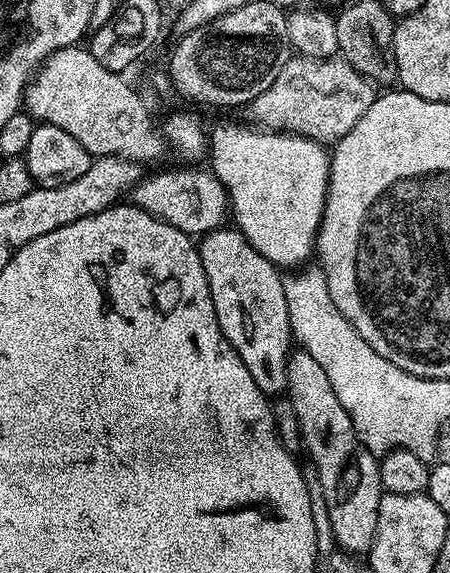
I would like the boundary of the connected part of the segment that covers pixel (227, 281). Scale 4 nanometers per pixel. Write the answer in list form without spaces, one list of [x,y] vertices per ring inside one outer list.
[[[219,225],[201,236],[197,244],[198,256],[208,277],[216,321],[224,337],[236,349],[240,361],[248,365],[252,381],[267,395],[278,397],[286,391],[288,361],[292,344],[288,288],[282,284],[279,268],[264,257],[230,225]]]

